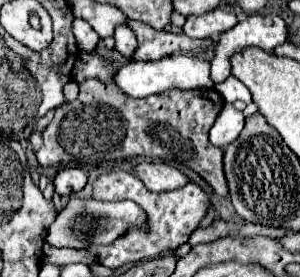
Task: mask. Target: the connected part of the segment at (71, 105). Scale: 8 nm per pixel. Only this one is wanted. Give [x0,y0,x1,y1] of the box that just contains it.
[36,81,228,195]

